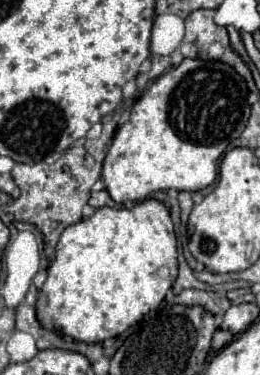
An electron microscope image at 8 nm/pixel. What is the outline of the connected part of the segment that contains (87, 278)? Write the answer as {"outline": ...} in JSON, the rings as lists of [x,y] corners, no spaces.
{"outline":[[[145,199],[133,207],[113,209],[101,207],[93,217],[67,227],[59,239],[55,261],[47,269],[47,281],[39,291],[35,303],[39,323],[57,331],[59,335],[69,335],[83,343],[103,343],[109,337],[117,337],[127,331],[133,323],[145,317],[149,311],[157,309],[165,299],[177,277],[177,239],[173,233],[173,221],[163,203],[155,199]]]}

